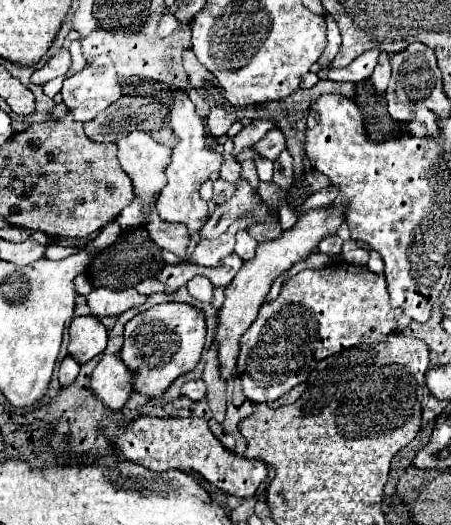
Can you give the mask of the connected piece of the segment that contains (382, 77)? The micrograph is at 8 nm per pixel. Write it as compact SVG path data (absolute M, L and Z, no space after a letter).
M381 52L379 54L379 62L371 74L371 82L375 84L375 90L379 94L383 94L387 90L387 82L389 82L389 76L391 76L391 64L389 64L389 54Z

